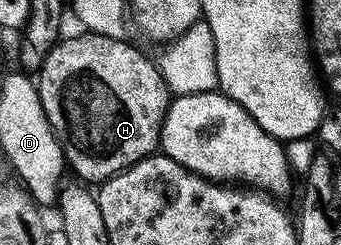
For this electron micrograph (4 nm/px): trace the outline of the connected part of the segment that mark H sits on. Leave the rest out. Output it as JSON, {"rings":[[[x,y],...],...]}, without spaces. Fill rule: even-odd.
{"rings":[[[81,32],[75,38],[63,37],[54,43],[49,50],[45,51],[44,57],[41,59],[40,65],[37,67],[36,85],[38,95],[40,96],[40,104],[44,108],[44,116],[48,116],[48,124],[52,128],[52,132],[57,136],[58,142],[62,145],[62,153],[66,156],[66,165],[72,171],[75,170],[77,177],[86,184],[101,184],[106,179],[119,174],[121,170],[127,170],[129,166],[136,165],[140,160],[151,157],[159,149],[160,139],[162,137],[162,121],[166,115],[166,109],[169,108],[172,101],[172,91],[166,87],[166,81],[159,70],[155,59],[148,58],[142,51],[126,42],[125,37],[113,38],[112,36],[104,36],[103,34],[95,34],[93,32]]]}

